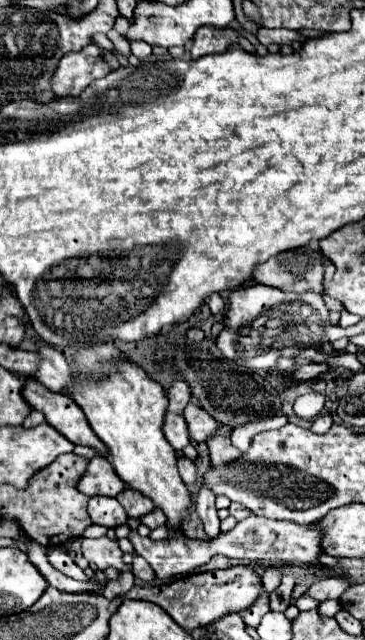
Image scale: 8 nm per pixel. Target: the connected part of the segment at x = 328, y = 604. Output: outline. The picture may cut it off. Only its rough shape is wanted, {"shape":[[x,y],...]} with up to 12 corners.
{"shape":[[327,600],[318,606],[319,614],[334,617],[342,609],[338,600]]}

